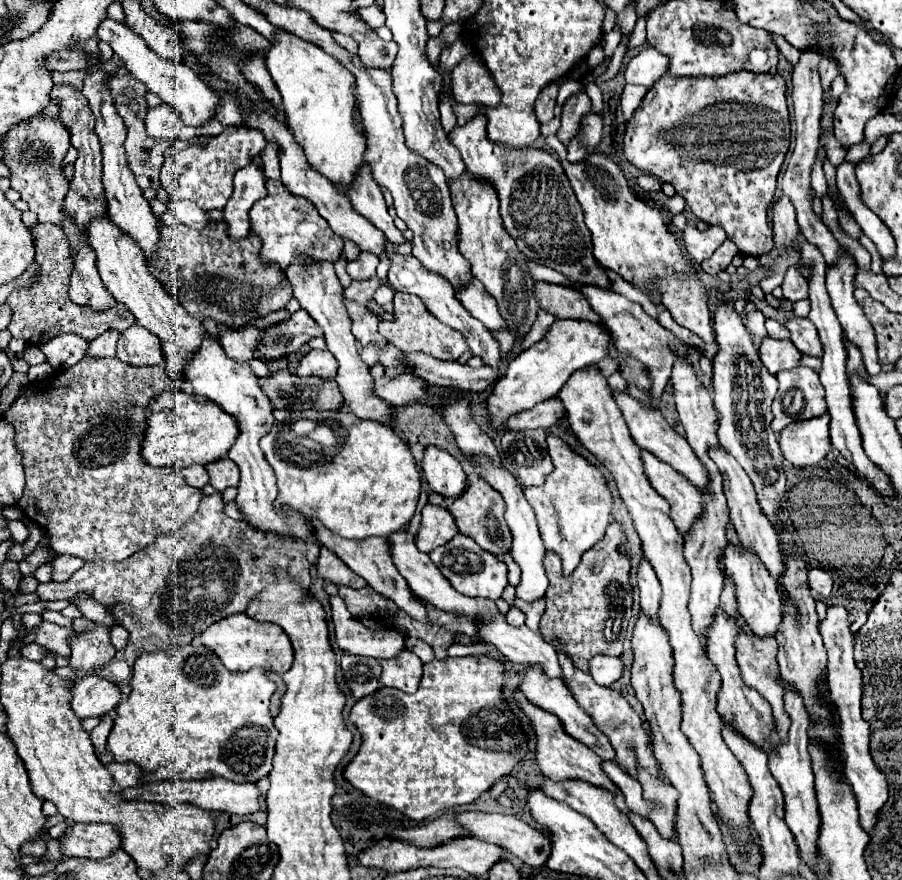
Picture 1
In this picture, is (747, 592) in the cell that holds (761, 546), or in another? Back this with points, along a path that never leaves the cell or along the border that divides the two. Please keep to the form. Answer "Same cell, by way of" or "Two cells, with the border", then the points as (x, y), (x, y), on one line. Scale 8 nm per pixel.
Two cells, with the border (741, 547), (747, 548), (750, 552), (756, 554), (770, 573), (770, 576), (775, 581), (778, 581)

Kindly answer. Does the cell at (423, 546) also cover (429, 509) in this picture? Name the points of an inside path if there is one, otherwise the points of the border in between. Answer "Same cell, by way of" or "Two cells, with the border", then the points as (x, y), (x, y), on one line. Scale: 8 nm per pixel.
Same cell, by way of (434, 528)

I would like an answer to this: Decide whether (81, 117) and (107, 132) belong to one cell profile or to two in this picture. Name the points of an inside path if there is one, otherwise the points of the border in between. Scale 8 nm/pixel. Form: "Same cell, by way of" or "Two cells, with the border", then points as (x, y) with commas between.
Two cells, with the border (81, 90), (82, 94), (88, 99), (89, 107), (95, 116), (95, 133), (101, 144), (103, 154), (102, 182), (105, 199), (107, 200), (107, 212)

